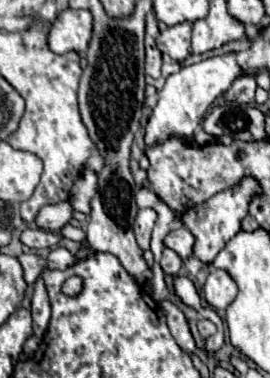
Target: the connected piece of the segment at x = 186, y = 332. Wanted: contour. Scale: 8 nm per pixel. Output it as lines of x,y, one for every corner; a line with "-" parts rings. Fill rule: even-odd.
162,301
160,307
164,309
164,315
168,319
168,327
170,327
170,333
172,337
176,339
176,343
186,351
186,353
194,353
196,351
196,343
194,343
194,337
190,333
190,325
188,325
188,319
184,317
184,313
180,311
180,307
176,307
174,303
170,301

